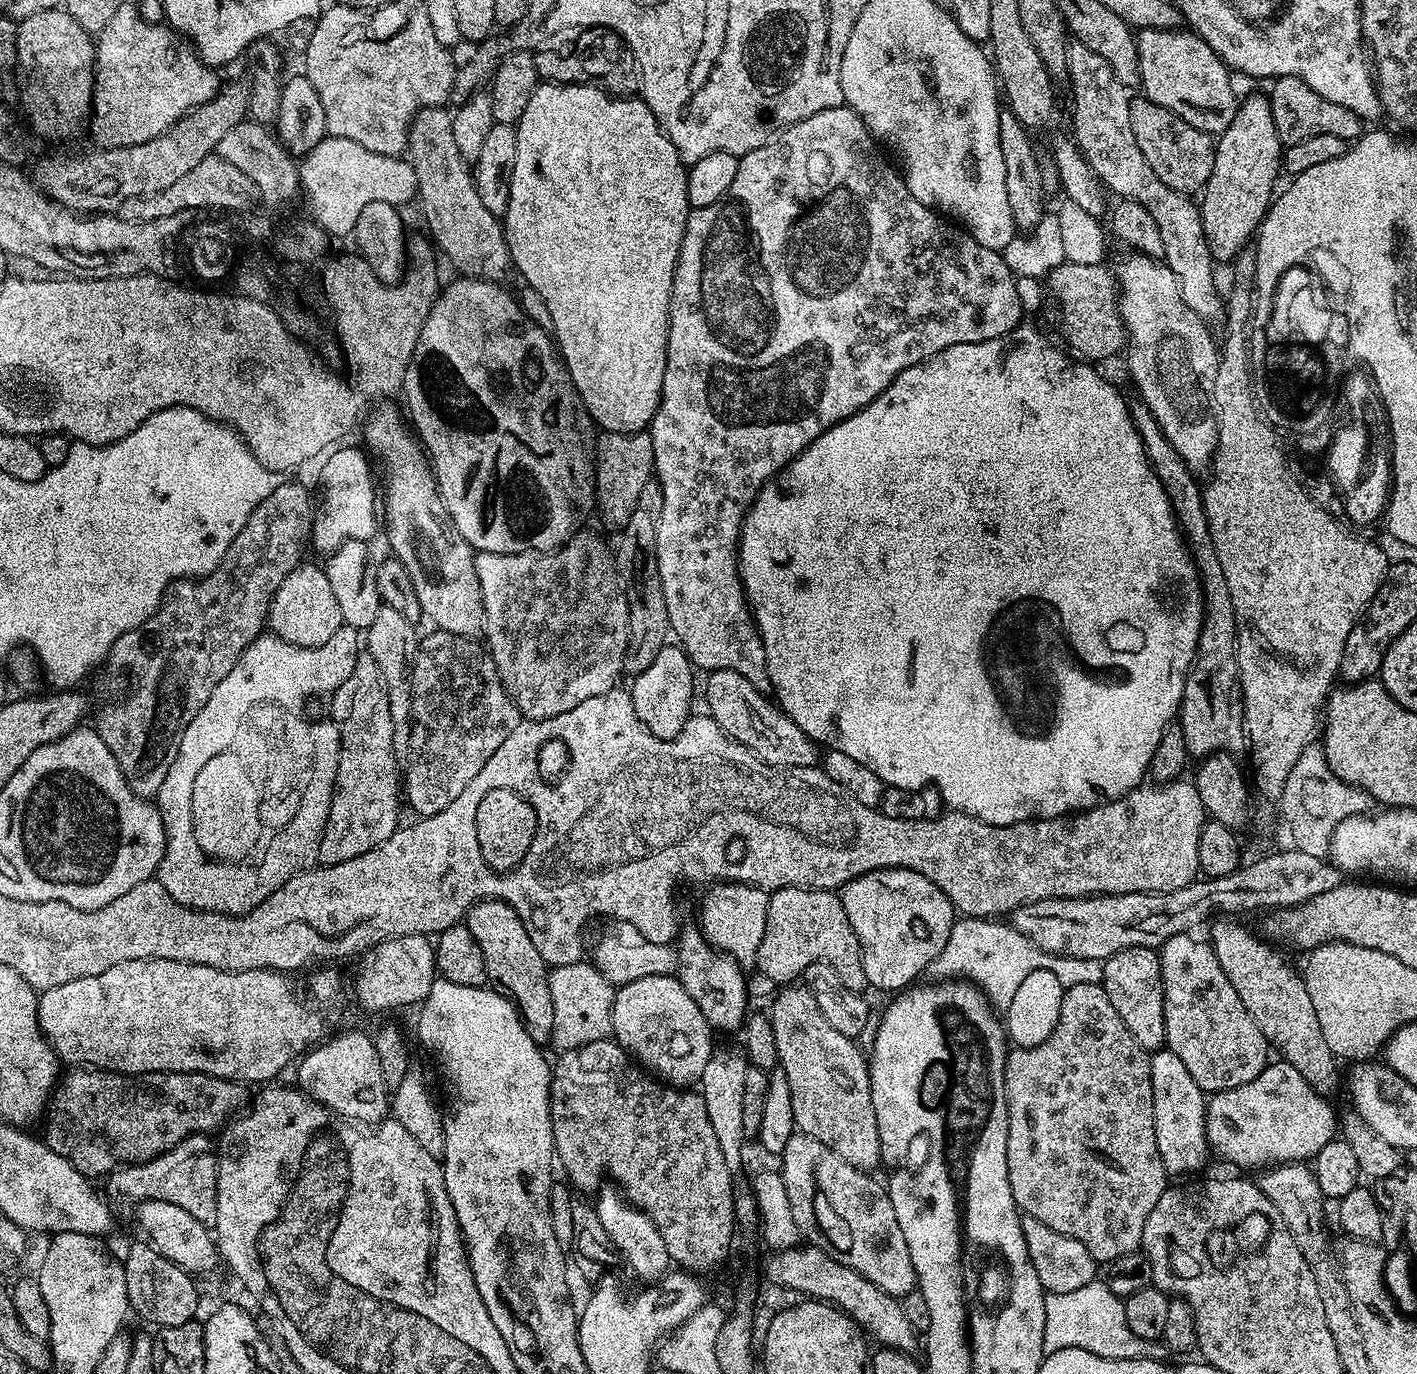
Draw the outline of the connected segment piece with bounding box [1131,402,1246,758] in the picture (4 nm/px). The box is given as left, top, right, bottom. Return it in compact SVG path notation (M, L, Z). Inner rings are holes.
M1136 402L1131 405L1131 410L1132 421L1144 443L1144 452L1170 498L1176 522L1184 533L1186 547L1191 559L1196 562L1200 591L1204 598L1204 621L1200 627L1196 659L1188 669L1178 713L1178 723L1186 738L1188 755L1203 758L1214 752L1240 754L1246 748L1246 731L1244 698L1240 694L1240 671L1236 661L1236 619L1230 586L1226 586L1226 574L1222 574L1222 562L1218 562L1218 554L1214 550L1202 488L1199 483L1196 485L1197 477L1192 470L1182 462L1182 458L1178 458L1178 452L1170 446L1170 442L1166 442L1166 436L1147 406Z

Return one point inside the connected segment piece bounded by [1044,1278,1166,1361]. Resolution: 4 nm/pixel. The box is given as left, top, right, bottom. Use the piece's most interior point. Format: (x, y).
(1092, 1318)

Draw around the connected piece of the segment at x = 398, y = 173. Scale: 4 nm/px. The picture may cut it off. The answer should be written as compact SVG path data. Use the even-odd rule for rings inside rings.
M331 134L303 157L299 165L299 187L308 195L308 204L312 207L315 223L331 237L344 236L353 231L358 222L358 214L370 202L390 202L405 206L418 196L416 170L411 159L386 154L374 154L366 146L358 146L350 138Z

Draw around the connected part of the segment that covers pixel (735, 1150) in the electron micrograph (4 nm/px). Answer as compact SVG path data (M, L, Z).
M720 1046L715 1047L710 1058L706 1062L703 1078L700 1081L700 1093L706 1102L707 1114L710 1124L717 1135L719 1149L722 1150L726 1160L727 1169L733 1176L739 1175L744 1164L744 1127L742 1126L742 1105L745 1093L746 1070L749 1067L747 1053L743 1047Z

